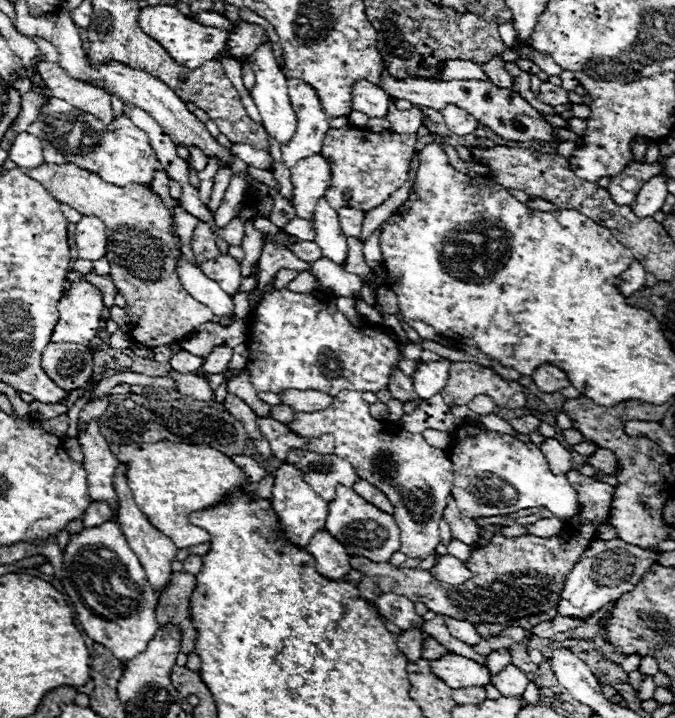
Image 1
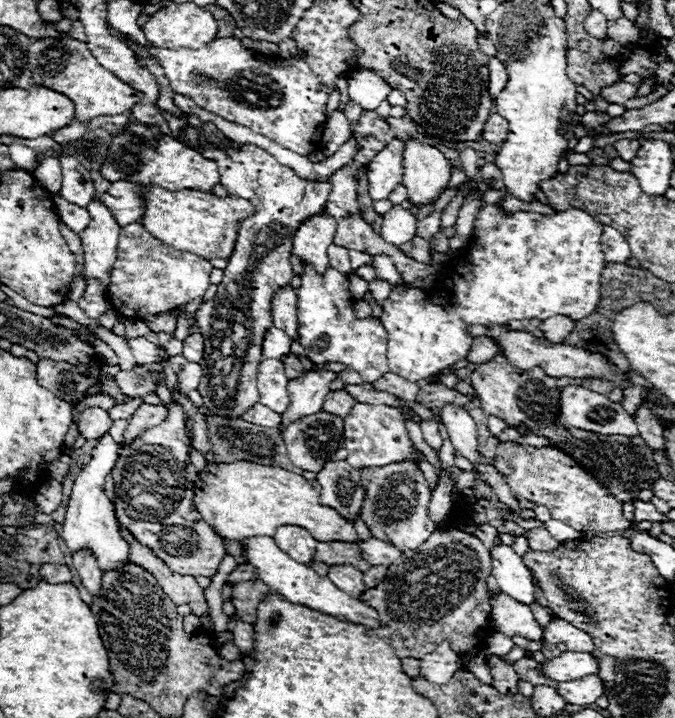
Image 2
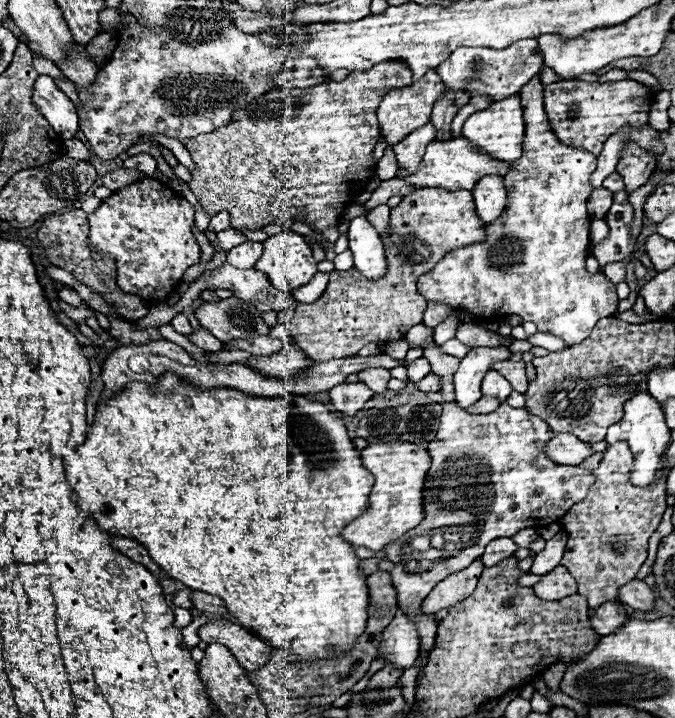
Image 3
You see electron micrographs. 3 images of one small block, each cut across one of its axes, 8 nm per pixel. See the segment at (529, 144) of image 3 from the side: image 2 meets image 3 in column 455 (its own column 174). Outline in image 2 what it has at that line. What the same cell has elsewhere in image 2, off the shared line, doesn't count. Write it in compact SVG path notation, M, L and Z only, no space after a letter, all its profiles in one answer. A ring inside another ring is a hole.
M140 222L128 224L120 230L120 244L116 250L116 262L110 272L110 302L116 312L132 318L144 318L148 314L162 314L176 310L180 304L188 304L194 298L204 296L210 286L212 266L208 260L178 252L146 232Z

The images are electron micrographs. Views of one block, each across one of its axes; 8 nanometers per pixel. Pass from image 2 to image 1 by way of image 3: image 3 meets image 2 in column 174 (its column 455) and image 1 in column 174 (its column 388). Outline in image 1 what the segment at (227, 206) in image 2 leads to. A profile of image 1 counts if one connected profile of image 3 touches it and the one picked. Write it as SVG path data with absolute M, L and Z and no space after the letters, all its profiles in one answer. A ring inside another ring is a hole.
M42 164L26 170L34 176L58 202L70 204L80 214L94 214L106 224L108 234L108 262L112 266L112 282L124 296L130 318L132 340L156 348L178 342L194 332L200 324L212 322L214 312L198 304L182 286L176 262L180 256L180 238L174 234L172 210L164 206L162 198L144 184L116 186L102 180L98 174L78 168L76 164Z

